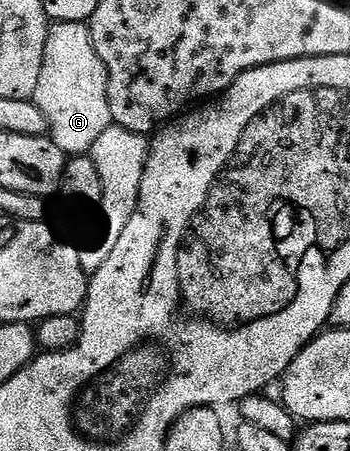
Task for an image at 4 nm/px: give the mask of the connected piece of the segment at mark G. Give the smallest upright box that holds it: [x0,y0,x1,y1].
[31,22,113,156]

